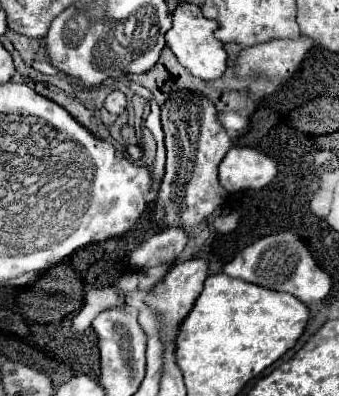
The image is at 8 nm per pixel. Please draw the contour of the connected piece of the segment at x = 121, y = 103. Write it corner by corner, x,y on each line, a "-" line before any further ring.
114,90
112,94
108,94
108,98
104,100
104,108
110,112
110,114
122,114
126,110
126,96
118,90

